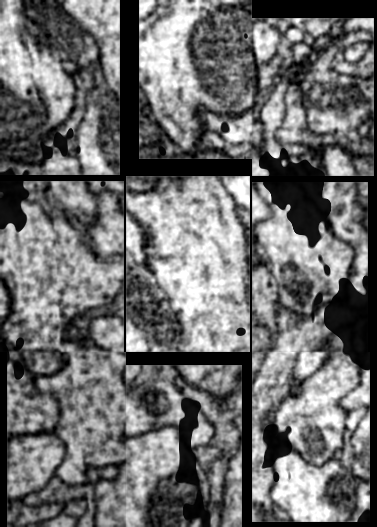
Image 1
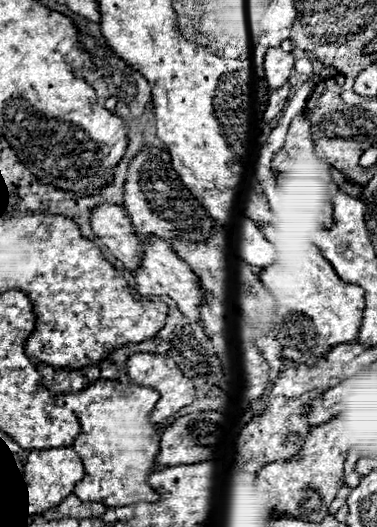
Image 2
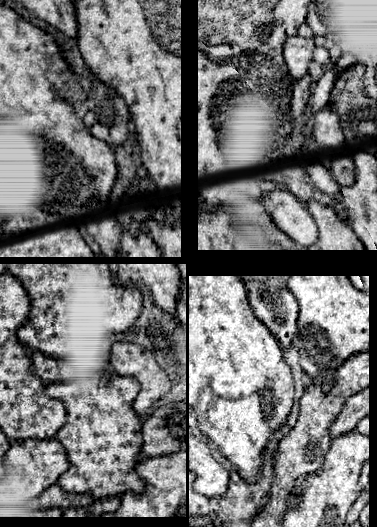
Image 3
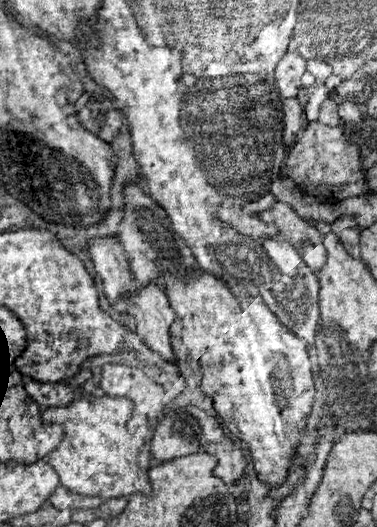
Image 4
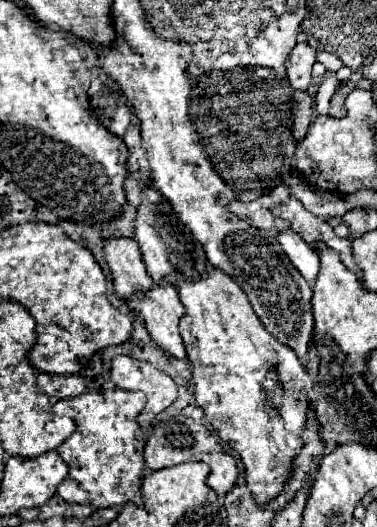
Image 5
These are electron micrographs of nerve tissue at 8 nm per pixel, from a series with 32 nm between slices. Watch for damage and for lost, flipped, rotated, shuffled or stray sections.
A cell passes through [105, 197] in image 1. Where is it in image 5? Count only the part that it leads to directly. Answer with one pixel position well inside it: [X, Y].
[162, 311]

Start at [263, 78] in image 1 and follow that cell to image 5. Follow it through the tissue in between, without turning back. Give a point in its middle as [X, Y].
[303, 104]

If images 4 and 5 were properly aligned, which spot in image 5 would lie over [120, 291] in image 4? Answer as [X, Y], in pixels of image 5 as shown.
[129, 283]

